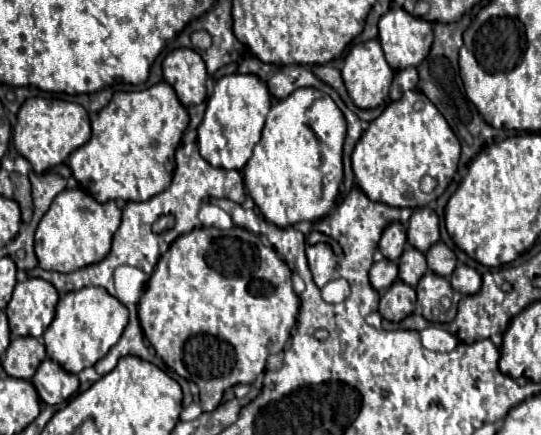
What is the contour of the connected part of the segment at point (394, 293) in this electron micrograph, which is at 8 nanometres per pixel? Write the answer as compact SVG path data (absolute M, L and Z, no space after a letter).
M403 281L393 283L393 287L389 287L383 297L381 297L381 305L379 305L379 313L381 317L385 317L387 321L399 323L405 317L409 317L415 309L415 289L409 287Z

